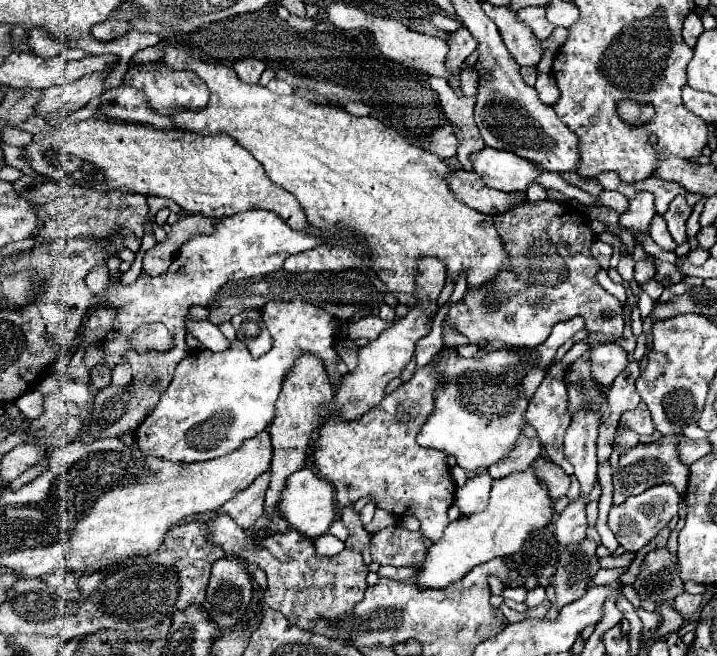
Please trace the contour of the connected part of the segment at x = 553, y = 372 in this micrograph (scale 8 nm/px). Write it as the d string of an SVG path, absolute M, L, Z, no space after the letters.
M582 340L578 344L574 344L560 362L552 364L552 368L548 370L546 378L542 380L542 384L538 386L536 394L530 398L530 404L528 404L528 410L524 414L524 418L528 420L528 424L538 432L538 440L542 442L542 448L546 450L546 456L558 464L567 475L574 474L574 468L572 464L564 458L564 450L562 450L562 438L564 438L564 432L572 420L572 412L568 410L568 392L566 392L566 384L564 384L564 376L566 376L566 370L582 356L590 350L590 344L588 340Z

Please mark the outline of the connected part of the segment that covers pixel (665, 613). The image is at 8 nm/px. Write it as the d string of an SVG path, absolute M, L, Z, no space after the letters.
M670 604L660 606L660 616L662 616L662 622L654 632L656 638L664 638L664 636L668 636L672 632L678 632L682 628L682 624L684 624L684 618Z

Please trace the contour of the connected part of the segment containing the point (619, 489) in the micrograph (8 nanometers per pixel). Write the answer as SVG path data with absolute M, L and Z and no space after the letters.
M662 436L656 442L636 444L628 452L622 452L618 468L612 474L612 482L614 482L614 500L612 500L614 506L622 504L630 496L636 496L636 494L640 494L640 492L644 492L644 490L648 490L648 488L652 488L656 484L664 484L664 482L674 484L676 490L680 494L684 494L686 484L688 484L688 468L678 458L676 438Z

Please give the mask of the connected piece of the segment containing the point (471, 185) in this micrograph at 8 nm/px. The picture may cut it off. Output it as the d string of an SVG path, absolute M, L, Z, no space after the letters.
M462 168L454 170L446 178L446 184L448 184L450 192L460 202L464 202L466 206L470 206L470 208L474 208L478 212L490 214L490 216L500 214L504 210L512 210L514 206L520 204L520 202L510 204L508 202L508 194L504 194L500 190L486 188L486 184L480 180L480 176L476 172L466 172Z

